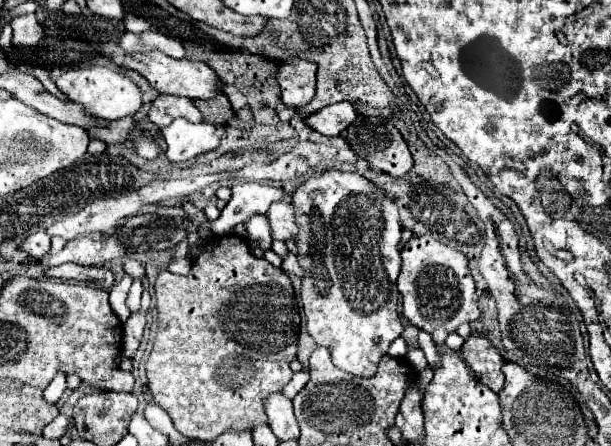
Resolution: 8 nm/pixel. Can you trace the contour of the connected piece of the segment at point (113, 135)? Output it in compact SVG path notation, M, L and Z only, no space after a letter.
M125 117L125 119L119 119L119 121L113 121L111 127L107 129L89 129L89 137L91 139L97 139L97 141L103 141L107 145L115 145L115 143L121 143L127 139L127 133L131 131L133 127L133 117Z

